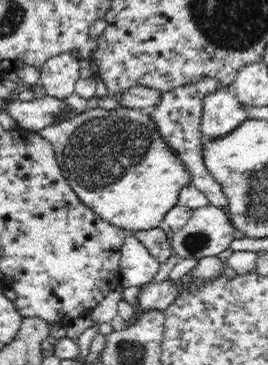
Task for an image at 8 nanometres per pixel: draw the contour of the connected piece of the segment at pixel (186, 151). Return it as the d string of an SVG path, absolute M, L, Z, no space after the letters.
M202 77L200 81L192 81L192 83L180 85L180 87L175 87L170 91L162 92L160 103L157 103L146 112L153 119L152 122L156 124L156 131L161 135L168 150L174 152L180 158L180 162L186 168L186 172L190 174L191 183L206 195L210 204L224 210L224 207L226 207L226 194L222 192L220 185L208 174L206 166L204 166L202 149L205 135L201 130L202 101L204 96L212 93L214 89L218 89L220 85L221 83L214 77Z

